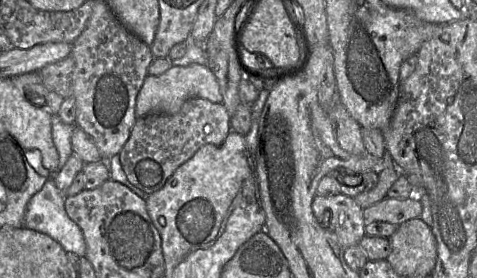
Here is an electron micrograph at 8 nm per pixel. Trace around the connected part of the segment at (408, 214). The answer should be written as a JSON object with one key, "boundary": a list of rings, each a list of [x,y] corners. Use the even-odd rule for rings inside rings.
{"boundary":[[[413,196],[406,199],[386,197],[363,209],[363,216],[366,224],[373,221],[385,221],[399,226],[410,219],[419,218],[422,210],[422,202],[417,197]]]}

